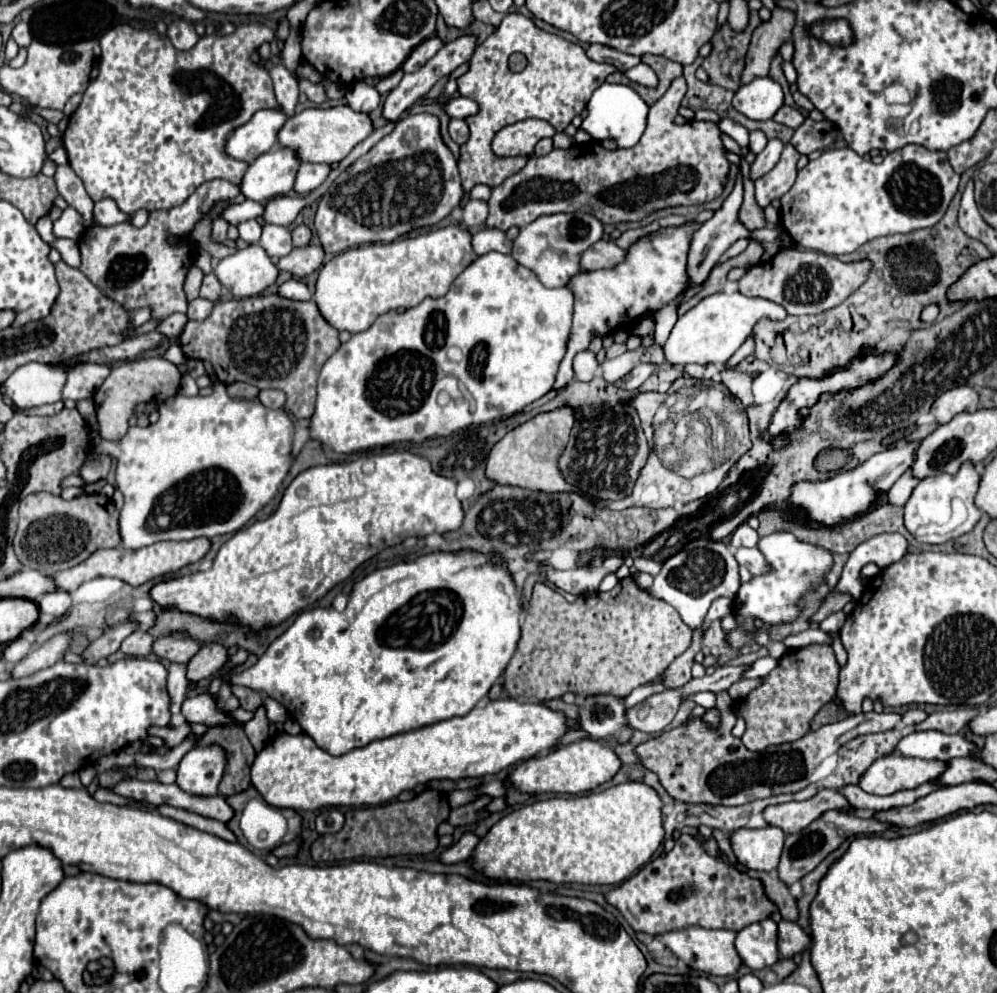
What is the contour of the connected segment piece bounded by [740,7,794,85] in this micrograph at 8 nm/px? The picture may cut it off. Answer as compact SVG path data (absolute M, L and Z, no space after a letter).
M776 7L772 11L772 19L762 23L750 41L750 49L744 57L744 71L740 75L740 83L750 83L756 77L766 77L770 69L770 61L780 49L780 45L790 39L790 31L794 27L794 13L788 9Z

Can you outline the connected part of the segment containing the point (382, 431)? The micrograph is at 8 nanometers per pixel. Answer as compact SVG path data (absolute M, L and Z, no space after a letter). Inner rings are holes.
M492 251L478 257L456 277L444 297L428 297L404 313L388 311L370 329L352 335L348 343L340 345L318 377L310 439L336 453L356 453L400 441L424 443L448 437L470 425L520 413L554 387L558 363L566 353L572 327L572 301L574 297L568 287L544 287L530 269L516 263L510 255Z

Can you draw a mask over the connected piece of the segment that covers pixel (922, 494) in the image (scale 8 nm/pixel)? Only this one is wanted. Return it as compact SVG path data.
M964 463L958 475L936 475L922 479L916 489L912 491L908 503L906 503L906 513L904 513L904 525L910 531L910 535L918 543L926 545L940 545L952 539L962 537L964 533L972 531L972 527L980 519L980 511L974 505L974 495L978 491L980 483L980 473L972 463Z

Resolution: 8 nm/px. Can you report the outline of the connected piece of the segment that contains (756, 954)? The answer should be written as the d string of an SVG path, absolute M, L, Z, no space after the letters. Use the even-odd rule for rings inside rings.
M772 919L752 923L738 931L736 949L750 969L758 971L774 965L778 955L778 925Z

